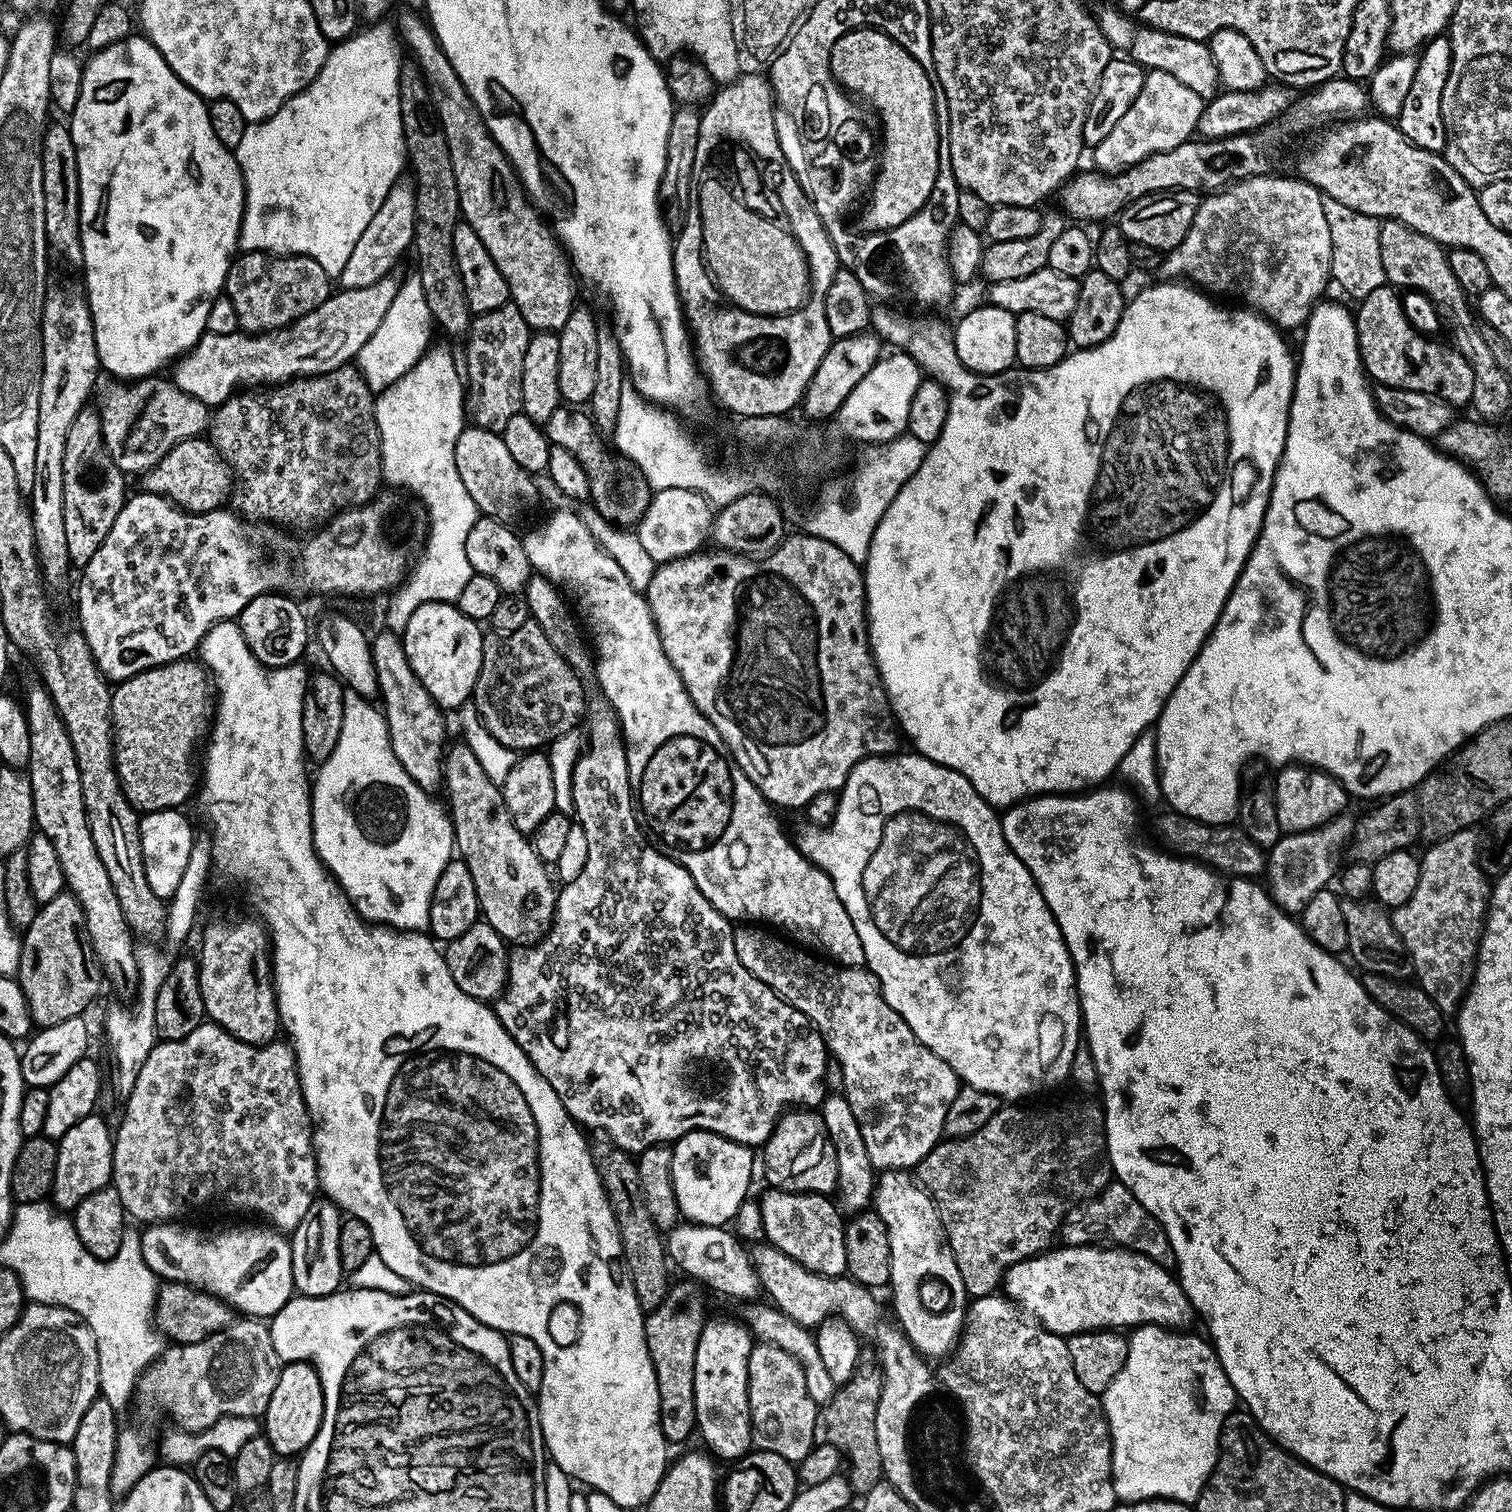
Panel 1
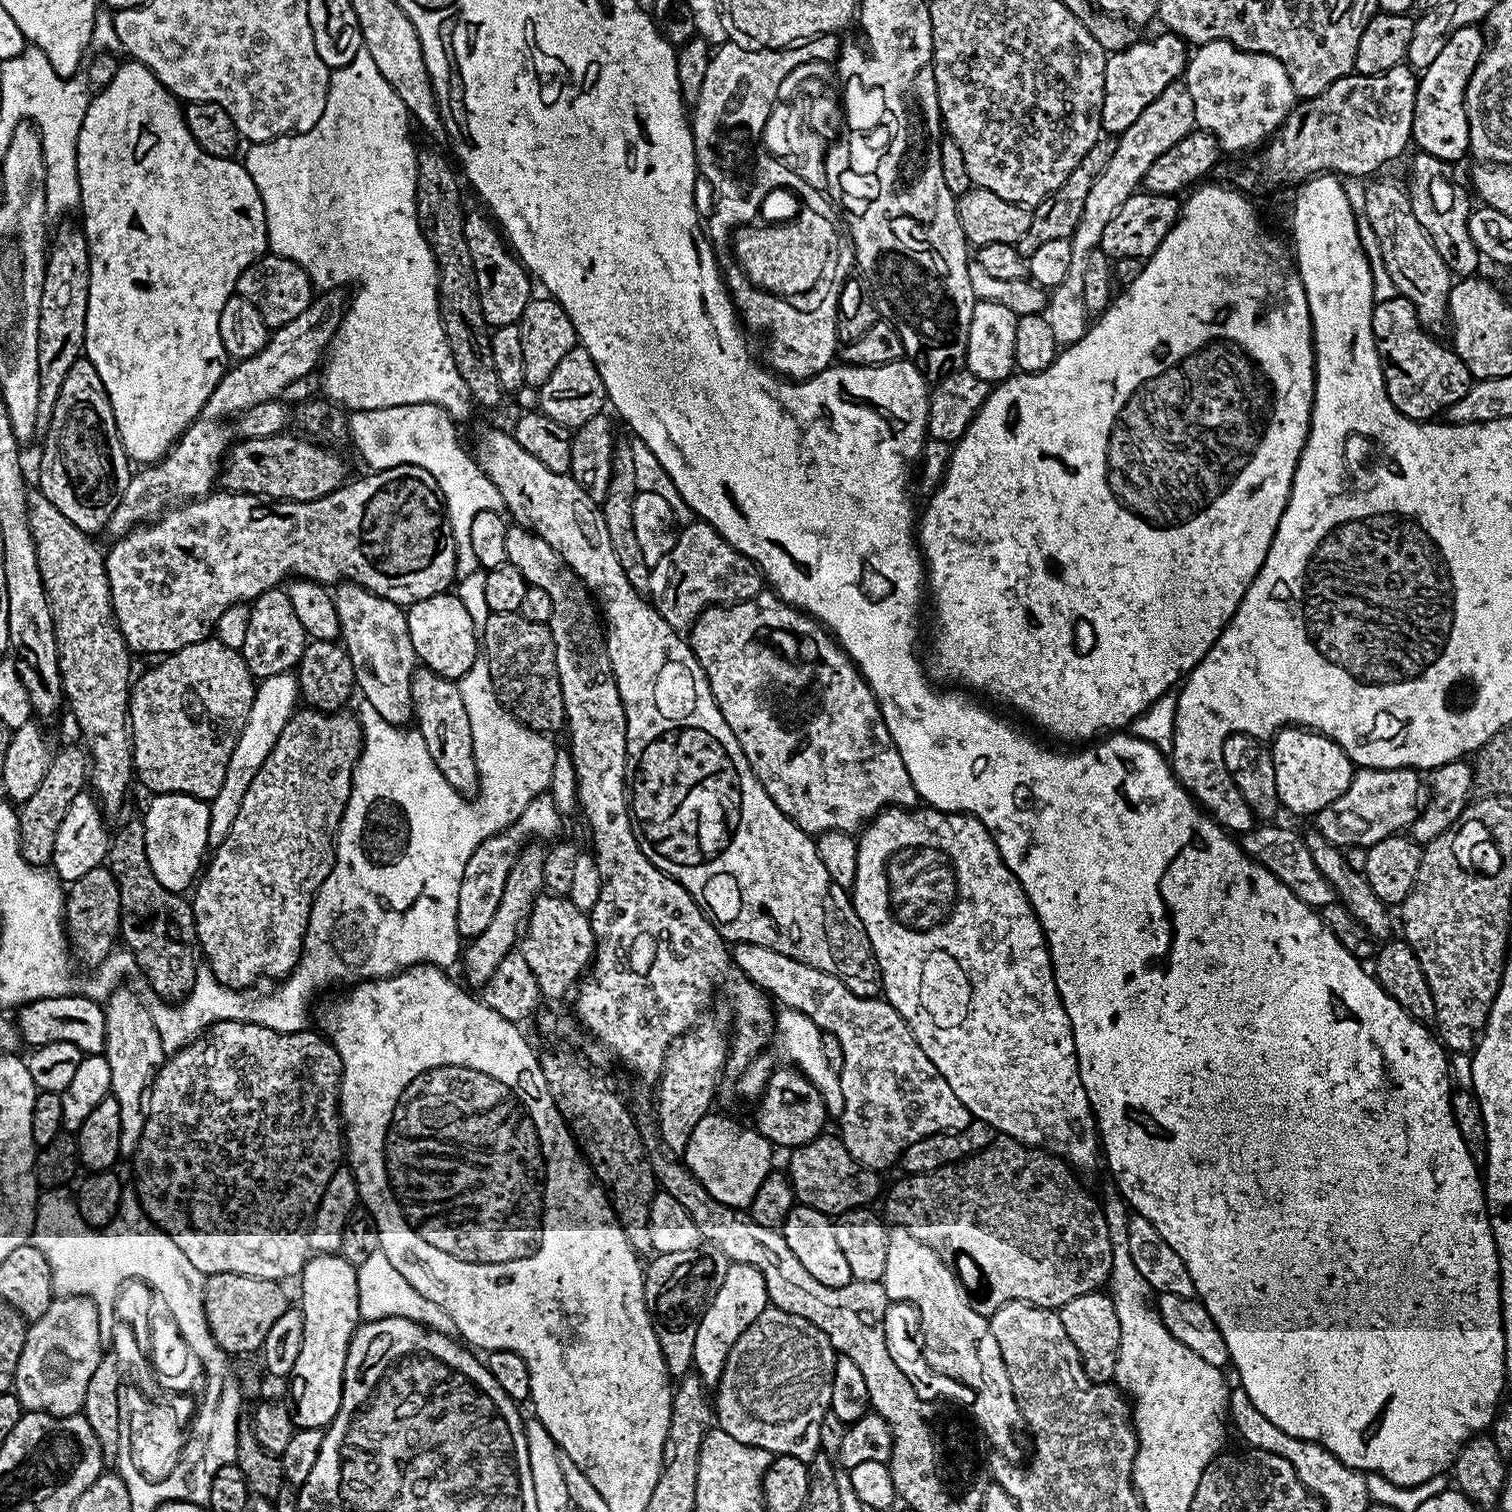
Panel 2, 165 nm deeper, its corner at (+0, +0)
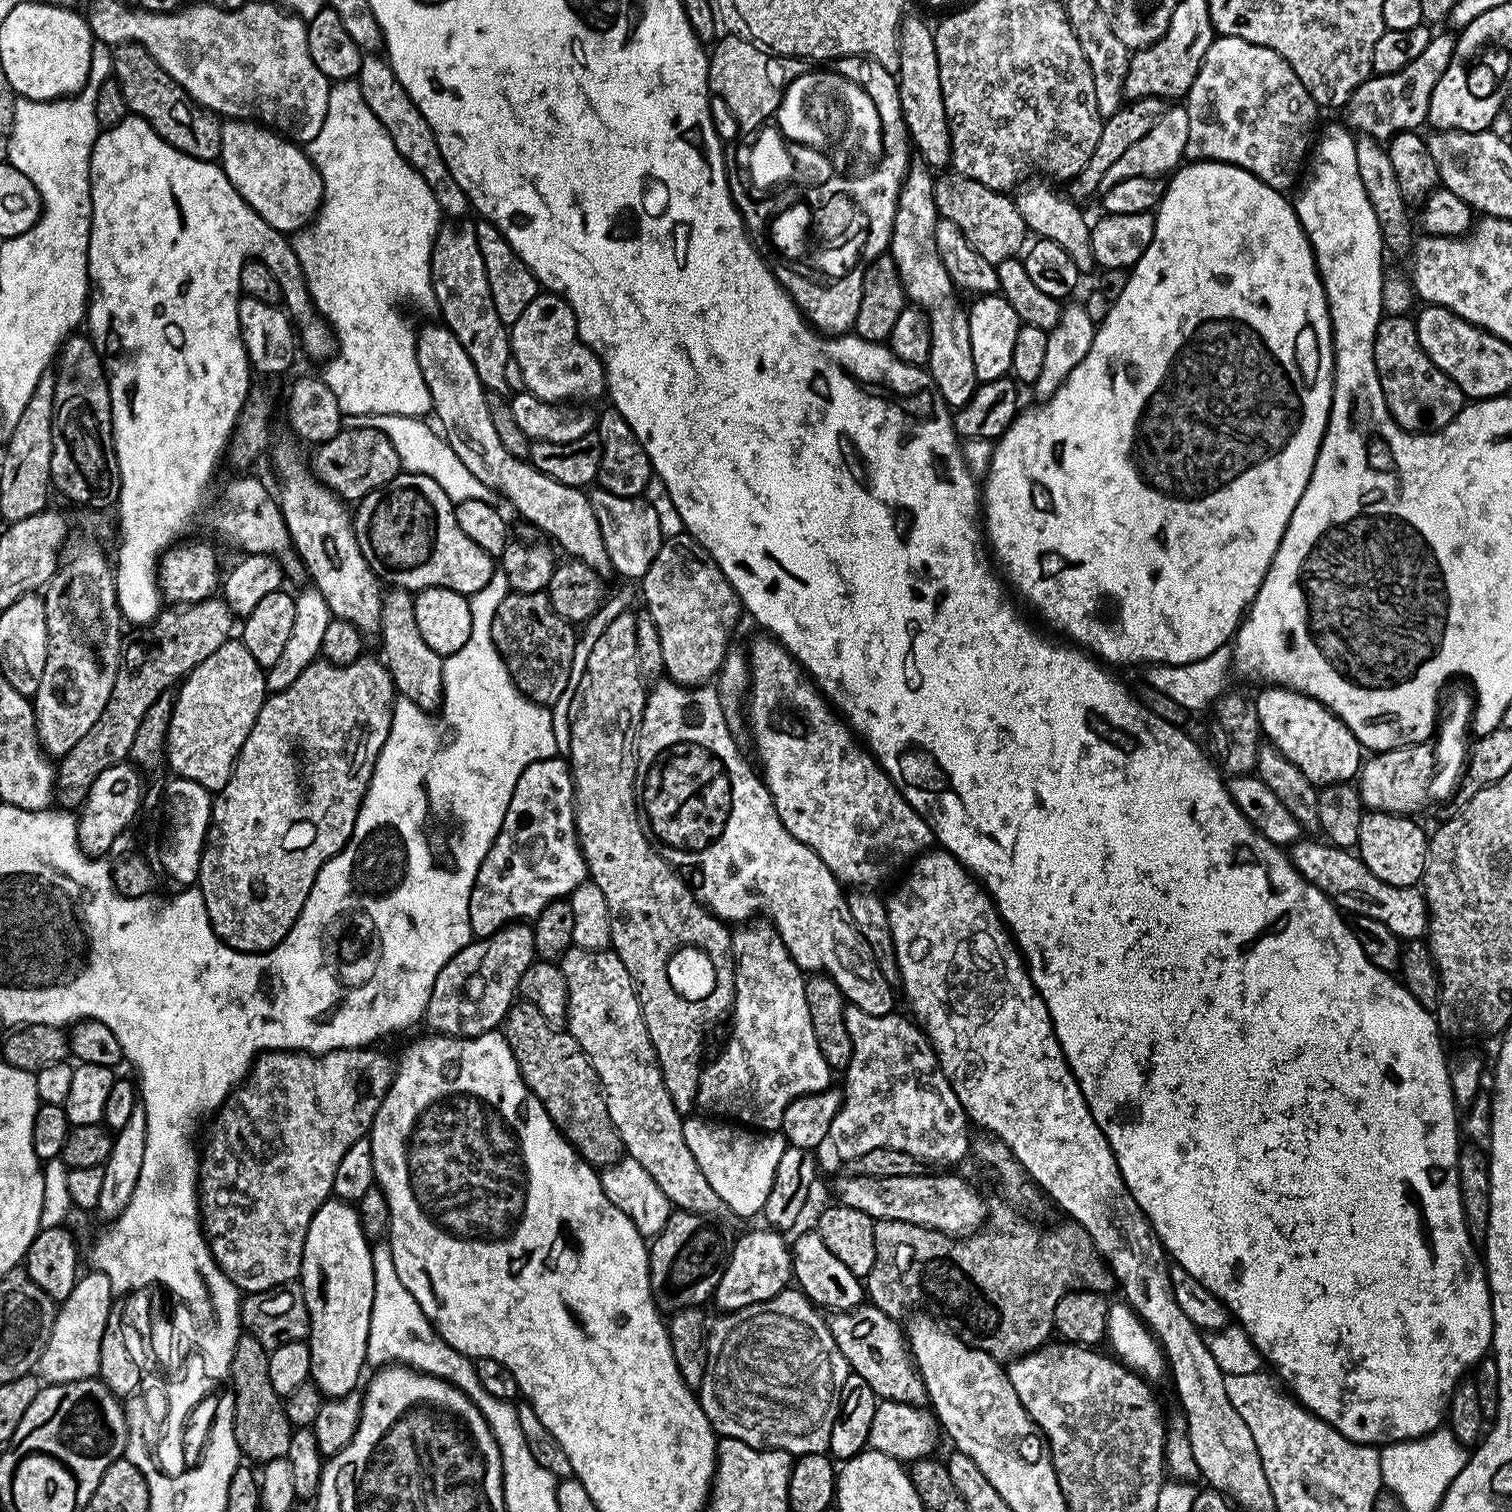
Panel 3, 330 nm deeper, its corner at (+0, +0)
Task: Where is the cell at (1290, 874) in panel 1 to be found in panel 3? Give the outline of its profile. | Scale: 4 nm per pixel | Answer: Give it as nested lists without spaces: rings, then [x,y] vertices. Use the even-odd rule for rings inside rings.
[[[1433,741],[1391,748],[1390,751],[1375,753],[1368,759],[1363,761],[1356,780],[1356,789],[1365,809],[1413,815],[1427,803],[1431,776],[1438,764]]]

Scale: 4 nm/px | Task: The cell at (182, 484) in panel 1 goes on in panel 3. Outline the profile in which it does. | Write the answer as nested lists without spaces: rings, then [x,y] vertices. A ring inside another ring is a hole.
[[[344,428],[334,434],[330,442],[315,445],[313,452],[316,452],[310,456],[313,476],[345,502],[358,502],[383,484],[389,484],[402,471],[398,454],[394,446],[390,446],[390,438],[373,428]]]

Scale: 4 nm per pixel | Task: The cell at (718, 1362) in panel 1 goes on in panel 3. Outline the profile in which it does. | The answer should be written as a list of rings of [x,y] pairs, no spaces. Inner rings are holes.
[[[761,1226],[757,1232],[735,1237],[722,1282],[718,1282],[714,1293],[714,1304],[721,1308],[721,1313],[737,1312],[751,1304],[774,1298],[793,1283],[792,1249],[789,1241],[780,1236],[783,1235],[779,1231]]]

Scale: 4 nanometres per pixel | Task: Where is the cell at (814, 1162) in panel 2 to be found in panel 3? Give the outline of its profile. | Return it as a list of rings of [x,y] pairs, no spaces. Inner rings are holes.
[[[845,1174],[836,1180],[835,1199],[850,1206],[850,1210],[862,1210],[862,1214],[866,1214],[874,1222],[910,1222],[957,1238],[979,1232],[986,1223],[983,1198],[960,1176],[921,1174],[906,1178],[870,1178]]]

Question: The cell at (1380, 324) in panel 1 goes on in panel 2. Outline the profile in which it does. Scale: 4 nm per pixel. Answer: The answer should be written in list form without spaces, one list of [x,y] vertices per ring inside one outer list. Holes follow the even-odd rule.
[[[1397,294],[1373,307],[1372,333],[1390,402],[1406,418],[1428,422],[1458,402],[1474,381],[1456,351],[1448,346],[1443,348],[1434,337],[1427,336],[1416,319],[1418,313],[1411,302]]]

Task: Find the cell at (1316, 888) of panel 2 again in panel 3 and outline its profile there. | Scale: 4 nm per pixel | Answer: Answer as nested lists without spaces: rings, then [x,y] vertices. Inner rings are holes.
[[[1301,838],[1291,845],[1290,859],[1296,872],[1330,897],[1341,913],[1353,912],[1360,920],[1382,922],[1382,926],[1390,926],[1404,942],[1419,940],[1427,933],[1428,903],[1423,891],[1416,886],[1407,888],[1382,882],[1382,878],[1370,874],[1355,851],[1339,848],[1320,838]]]

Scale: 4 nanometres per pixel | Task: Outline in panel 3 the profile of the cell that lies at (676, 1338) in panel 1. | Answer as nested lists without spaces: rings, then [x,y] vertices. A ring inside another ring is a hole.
[[[673,1211],[666,1226],[651,1241],[648,1250],[648,1273],[652,1298],[661,1313],[671,1314],[683,1308],[704,1306],[713,1299],[718,1282],[728,1265],[733,1241],[719,1232],[711,1219],[693,1212]]]

